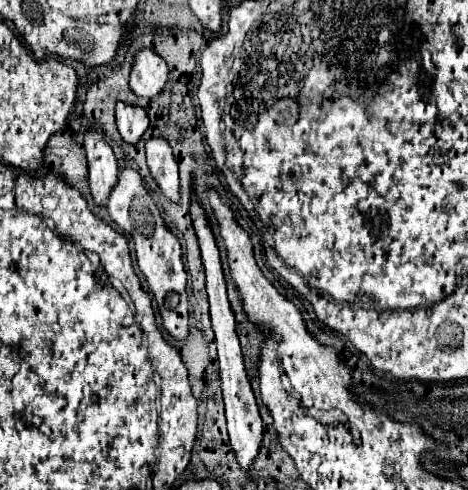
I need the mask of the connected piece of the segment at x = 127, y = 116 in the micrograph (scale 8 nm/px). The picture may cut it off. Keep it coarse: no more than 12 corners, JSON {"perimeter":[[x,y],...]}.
{"perimeter":[[117,101],[117,129],[137,143],[149,127],[147,111]]}

